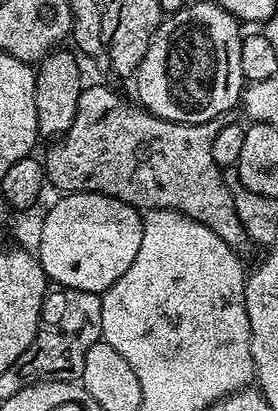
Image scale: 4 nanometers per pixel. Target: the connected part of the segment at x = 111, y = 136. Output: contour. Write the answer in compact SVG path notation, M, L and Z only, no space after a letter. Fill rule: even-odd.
M86 84L79 95L79 107L71 127L65 134L52 142L53 145L43 156L45 176L48 184L53 185L62 194L66 193L102 193L133 206L138 211L151 209L170 209L176 213L211 227L223 243L234 247L246 244L247 238L243 223L236 214L234 190L225 186L222 166L215 163L211 155L211 143L219 135L222 127L220 120L207 123L175 123L155 117L140 104L128 105L119 94L105 85Z

